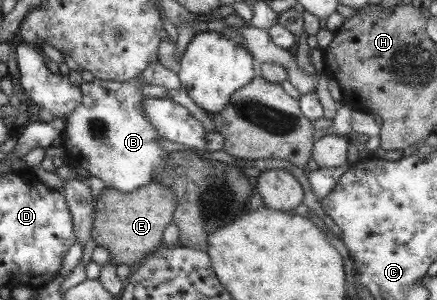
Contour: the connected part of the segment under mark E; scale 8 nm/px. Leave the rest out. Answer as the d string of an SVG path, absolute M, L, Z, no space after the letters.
M159 182L144 184L131 192L104 187L94 198L94 216L90 237L96 246L109 252L111 264L126 264L131 268L163 246L165 225L176 210L176 195L167 185Z

